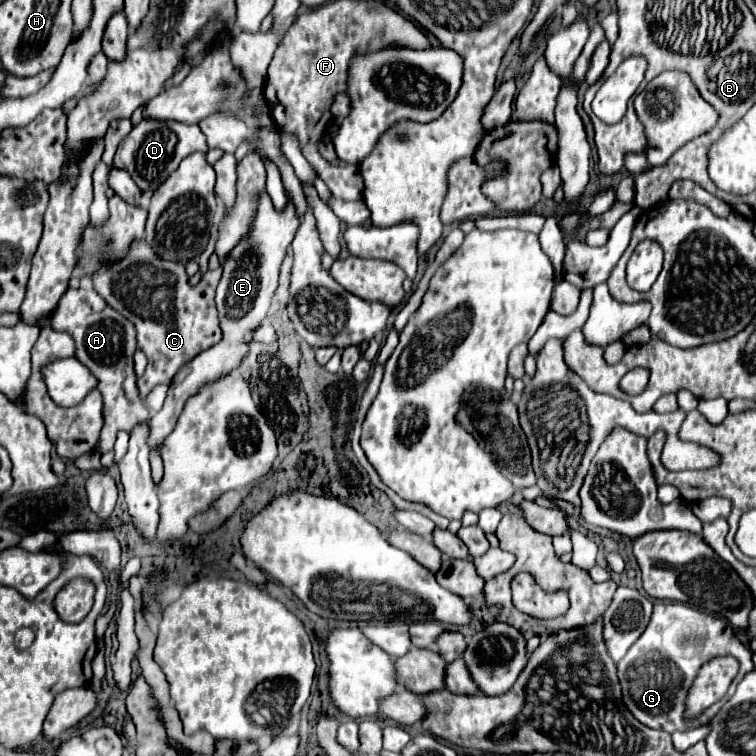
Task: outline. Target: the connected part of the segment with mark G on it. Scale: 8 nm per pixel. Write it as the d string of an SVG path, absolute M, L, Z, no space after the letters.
M656 603L648 629L640 635L640 641L636 641L632 649L628 649L626 657L616 665L618 679L622 685L624 705L640 723L644 723L650 729L664 729L668 733L674 733L674 731L688 731L704 725L728 701L728 697L724 697L722 701L706 709L698 719L688 723L682 719L684 697L698 669L716 655L734 655L740 661L738 677L728 693L730 697L734 693L734 687L742 681L742 677L754 669L752 651L736 637L732 625L712 615L690 609L686 607L686 603Z

